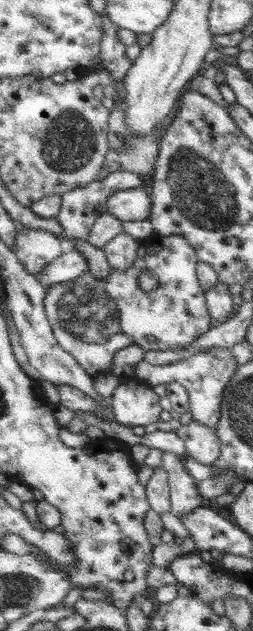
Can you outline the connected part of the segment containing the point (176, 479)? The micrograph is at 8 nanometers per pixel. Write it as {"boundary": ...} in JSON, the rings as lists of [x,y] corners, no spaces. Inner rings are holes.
{"boundary":[[[163,454],[161,456],[161,470],[167,472],[167,482],[169,482],[169,502],[171,502],[171,512],[175,518],[183,518],[195,508],[213,508],[219,510],[215,500],[205,500],[197,490],[195,490],[195,480],[183,470],[183,464],[177,454]]]}

